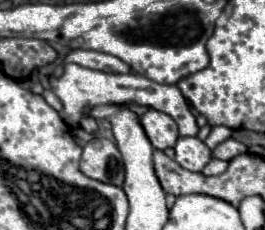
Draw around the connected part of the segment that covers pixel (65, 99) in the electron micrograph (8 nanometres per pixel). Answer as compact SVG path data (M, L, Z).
M66 64L60 78L50 76L50 88L64 104L64 110L60 112L60 118L70 126L78 126L82 114L86 108L94 108L98 104L142 104L160 112L166 112L170 118L176 120L180 136L196 136L198 126L196 118L182 96L182 92L172 84L158 84L154 80L148 80L138 74L108 74L100 70L90 70L78 64Z

